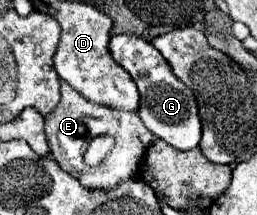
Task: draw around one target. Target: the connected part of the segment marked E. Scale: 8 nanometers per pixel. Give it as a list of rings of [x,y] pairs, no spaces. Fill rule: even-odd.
[[[62,81],[62,87],[60,87],[60,95],[62,97],[60,97],[58,107],[44,117],[50,153],[58,161],[58,165],[64,171],[68,171],[72,177],[82,181],[82,185],[88,187],[88,189],[100,189],[100,191],[114,189],[122,181],[132,179],[138,171],[138,165],[140,165],[148,145],[152,143],[152,137],[154,137],[142,125],[138,113],[126,113],[126,111],[116,111],[116,109],[110,109],[110,107],[94,105],[92,101],[86,101],[80,93],[70,89],[70,85],[66,85],[64,81]],[[98,135],[112,135],[114,141],[116,141],[114,149],[102,161],[102,165],[86,167],[84,153],[86,153],[92,137],[98,137]]]

